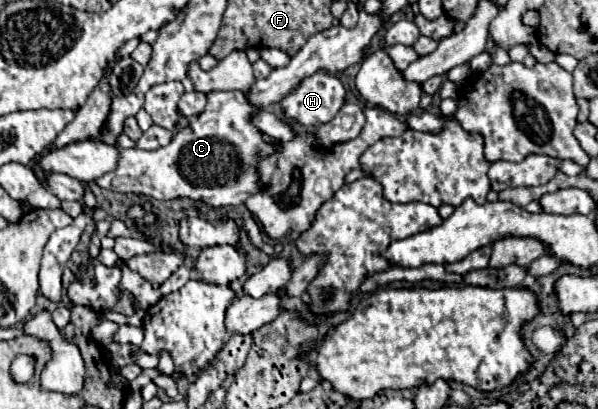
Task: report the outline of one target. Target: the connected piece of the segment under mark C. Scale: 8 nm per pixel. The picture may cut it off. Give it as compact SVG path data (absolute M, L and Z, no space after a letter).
M241 91L209 93L205 111L183 127L167 147L155 151L119 147L121 161L117 169L95 183L103 189L113 189L115 177L115 191L119 193L143 193L155 199L187 197L213 207L241 205L257 191L257 157L271 153L271 147L261 141L261 133L249 121L253 111L255 107L247 103Z

